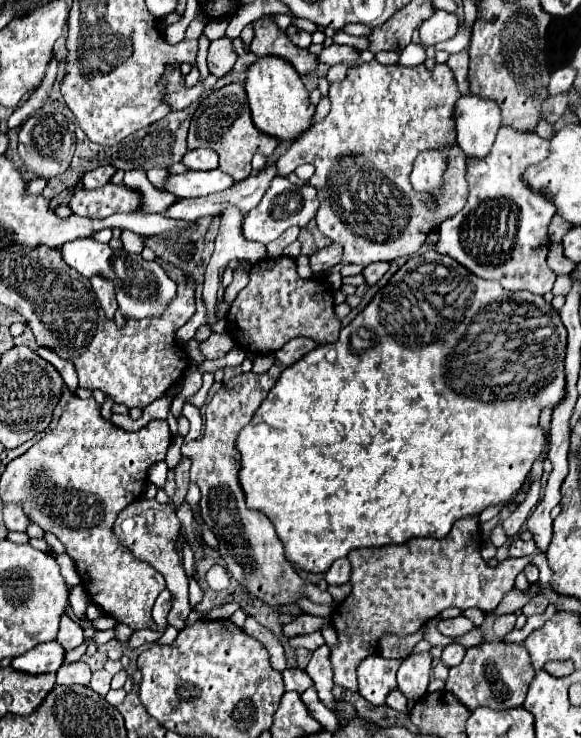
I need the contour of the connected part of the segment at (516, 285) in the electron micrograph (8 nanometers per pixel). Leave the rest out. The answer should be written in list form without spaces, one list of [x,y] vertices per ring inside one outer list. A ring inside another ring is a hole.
[[[509,127],[499,129],[489,155],[467,163],[467,203],[439,227],[437,251],[453,257],[481,279],[497,279],[507,291],[549,293],[555,273],[545,263],[549,251],[547,227],[555,215],[555,205],[523,181],[527,167],[541,163],[545,157],[549,157],[549,141],[535,133],[521,133]]]

